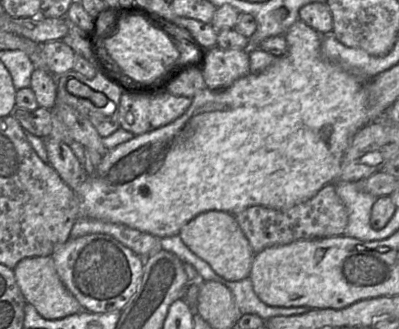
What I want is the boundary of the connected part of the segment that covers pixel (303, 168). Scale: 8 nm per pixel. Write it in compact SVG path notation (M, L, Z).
M297 20L284 34L287 49L271 66L257 74L248 74L230 87L213 91L205 88L193 98L187 111L175 121L153 131L137 135L115 148L108 150L97 168L75 190L79 200L79 217L88 217L110 223L126 225L158 238L178 235L181 228L206 211L224 211L236 215L251 206L263 206L276 210L289 209L311 199L326 184L338 180L341 162L354 135L371 122L368 111L366 82L357 78L337 63L328 60L322 52L322 36L301 20Z

